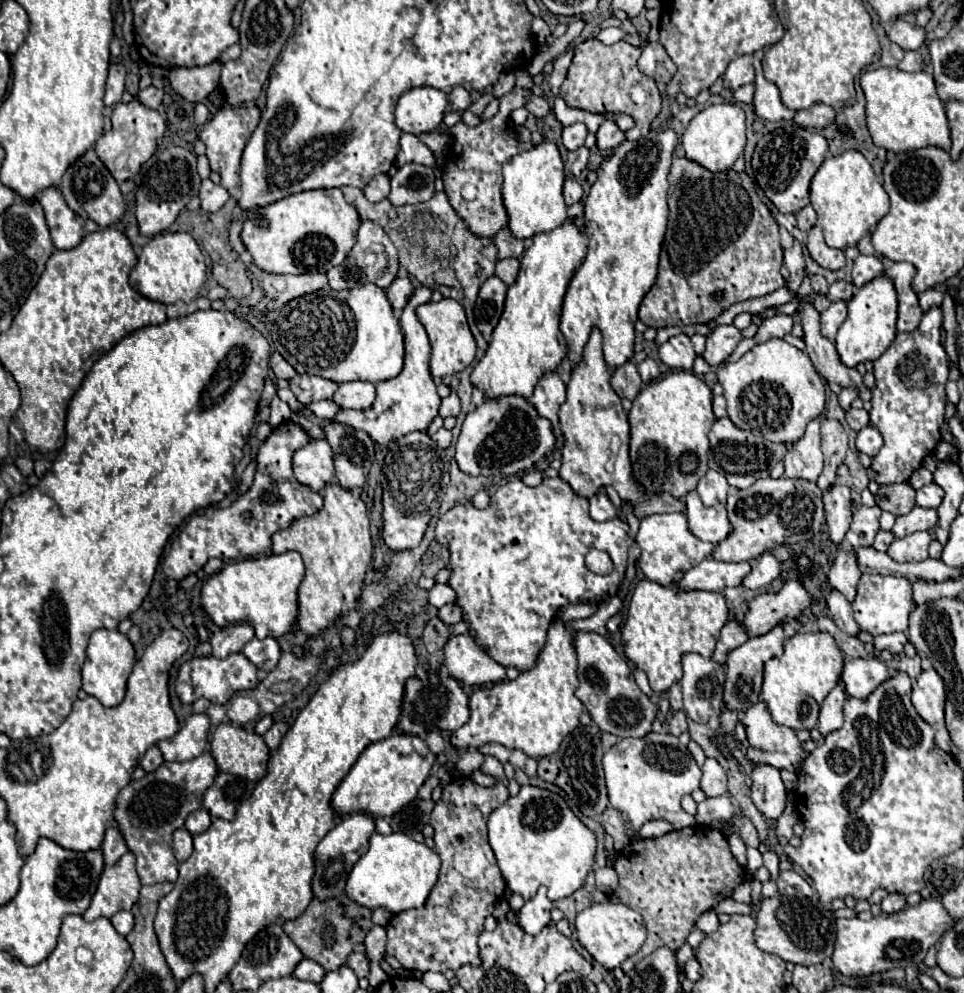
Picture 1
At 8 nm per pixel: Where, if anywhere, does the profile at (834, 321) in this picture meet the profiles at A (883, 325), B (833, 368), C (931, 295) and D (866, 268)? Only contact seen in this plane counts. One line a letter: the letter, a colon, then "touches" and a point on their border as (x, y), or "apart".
A: touches (842, 322)
B: touches (820, 330)
C: apart
D: apart

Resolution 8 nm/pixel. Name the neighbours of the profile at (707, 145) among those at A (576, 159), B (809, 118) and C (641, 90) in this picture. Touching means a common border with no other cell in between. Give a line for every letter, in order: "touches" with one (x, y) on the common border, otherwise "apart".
A: apart
B: apart
C: apart

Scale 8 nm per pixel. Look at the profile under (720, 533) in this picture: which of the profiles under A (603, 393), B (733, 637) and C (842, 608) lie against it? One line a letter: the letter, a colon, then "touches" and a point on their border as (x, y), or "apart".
A: touches (684, 505)
B: apart
C: apart

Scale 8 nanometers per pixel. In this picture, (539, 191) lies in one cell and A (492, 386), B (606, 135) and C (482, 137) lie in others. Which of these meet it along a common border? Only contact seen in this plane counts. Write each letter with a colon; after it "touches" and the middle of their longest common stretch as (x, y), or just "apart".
A: touches (548, 231)
B: apart
C: touches (503, 181)

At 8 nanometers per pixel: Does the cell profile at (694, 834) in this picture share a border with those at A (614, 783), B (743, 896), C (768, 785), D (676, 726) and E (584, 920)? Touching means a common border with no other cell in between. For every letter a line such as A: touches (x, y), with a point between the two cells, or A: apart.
A: touches (684, 827)
B: touches (736, 886)
C: apart
D: apart
E: touches (644, 923)

